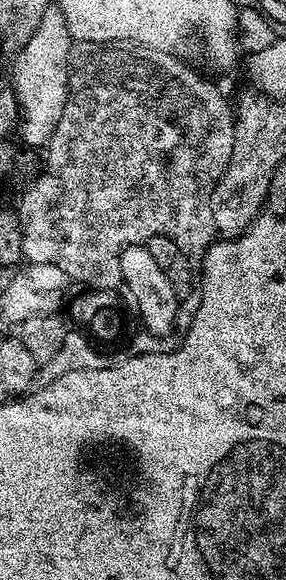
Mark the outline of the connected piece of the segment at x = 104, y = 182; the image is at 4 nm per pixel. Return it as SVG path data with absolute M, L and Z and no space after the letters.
M75 42L74 45L72 45L71 54L68 56L68 102L65 104L65 108L61 112L61 120L57 120L53 136L47 141L47 145L45 147L45 152L51 156L65 156L65 158L71 158L71 160L73 160L73 162L69 164L69 168L67 168L67 170L69 170L69 172L67 172L67 174L69 174L69 176L67 176L67 182L69 182L69 184L65 184L65 180L63 180L63 182L59 182L59 186L57 186L57 188L49 190L49 188L45 188L45 186L41 188L41 186L32 181L34 189L31 190L29 195L27 195L26 201L22 201L17 205L17 212L19 212L19 215L17 215L17 221L19 224L19 231L21 232L23 257L28 263L35 263L37 265L51 264L56 268L61 268L61 271L67 274L68 279L70 279L72 283L80 282L81 285L87 286L86 288L90 288L91 290L115 290L123 280L123 277L121 276L121 260L119 257L121 256L121 252L127 246L142 246L153 236L160 234L161 236L169 236L172 238L174 242L176 242L176 244L179 245L179 247L188 255L199 256L206 251L207 247L210 246L212 242L216 241L217 231L215 229L215 221L213 220L211 198L215 195L215 185L219 183L219 178L222 177L227 165L229 164L229 160L233 156L235 115L233 113L232 103L227 103L226 96L223 95L209 79L202 78L197 71L190 70L190 68L183 62L186 61L184 61L182 57L173 54L166 54L165 52L157 52L157 48L145 48L136 42Z

